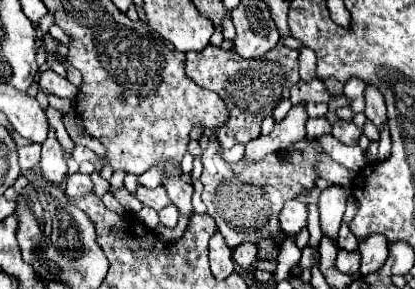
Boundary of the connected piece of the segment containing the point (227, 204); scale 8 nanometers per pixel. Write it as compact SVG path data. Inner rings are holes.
M205 131L209 137L209 145L201 155L203 163L203 203L207 205L207 213L215 219L219 233L223 235L229 249L237 249L243 243L263 243L273 241L281 247L287 239L279 225L279 213L285 201L295 199L303 189L311 191L319 179L317 175L317 157L323 153L323 147L317 139L305 137L303 141L291 145L289 149L269 153L261 161L237 161L227 163L219 151L219 139L215 131Z

